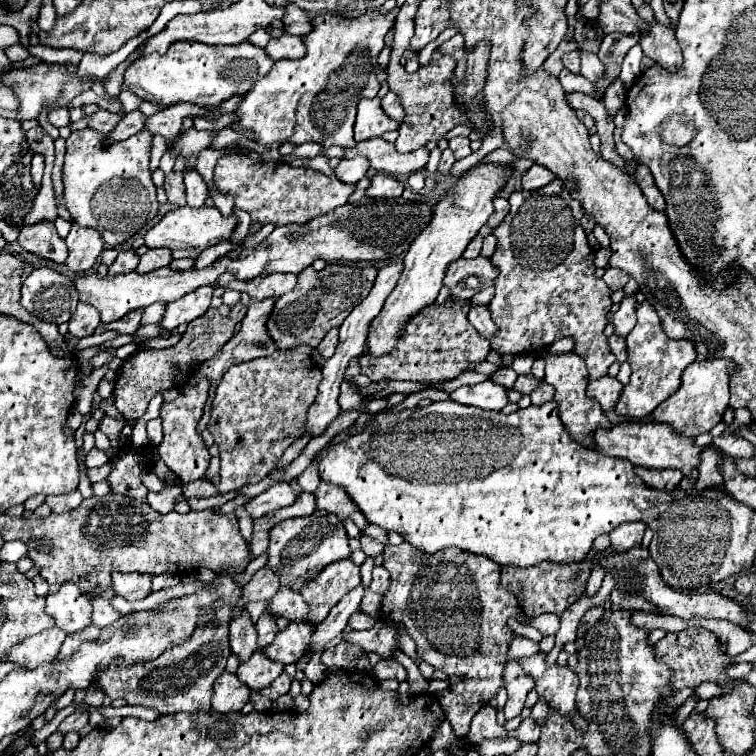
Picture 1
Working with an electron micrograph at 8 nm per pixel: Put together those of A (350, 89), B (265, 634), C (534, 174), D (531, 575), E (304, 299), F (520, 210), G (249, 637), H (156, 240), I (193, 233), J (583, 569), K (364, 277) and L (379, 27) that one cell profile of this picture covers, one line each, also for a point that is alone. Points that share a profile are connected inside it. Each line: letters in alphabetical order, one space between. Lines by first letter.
A L
B
C
D J
E K
F
G
H I

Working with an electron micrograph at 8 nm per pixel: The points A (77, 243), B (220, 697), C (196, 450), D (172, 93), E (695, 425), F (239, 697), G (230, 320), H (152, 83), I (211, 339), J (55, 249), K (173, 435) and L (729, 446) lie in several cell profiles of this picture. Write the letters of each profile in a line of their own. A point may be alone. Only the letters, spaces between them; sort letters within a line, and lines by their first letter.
A
B F
C K
D H
E
G I
J
L

